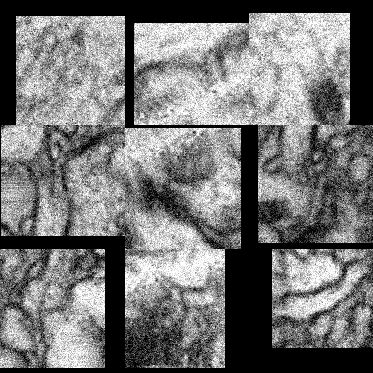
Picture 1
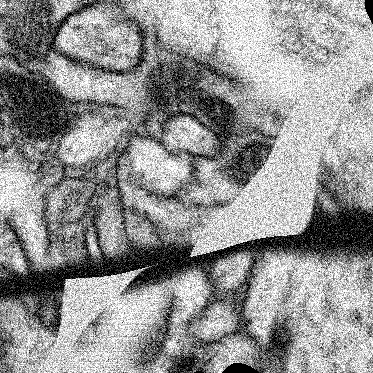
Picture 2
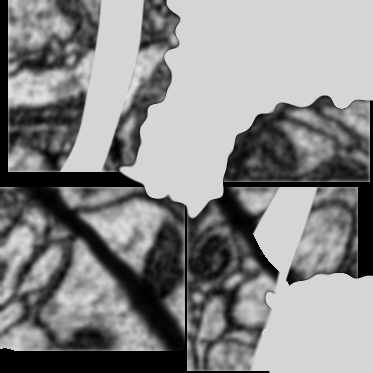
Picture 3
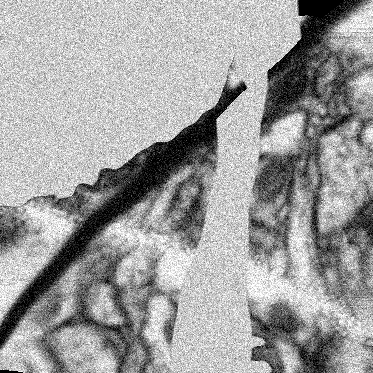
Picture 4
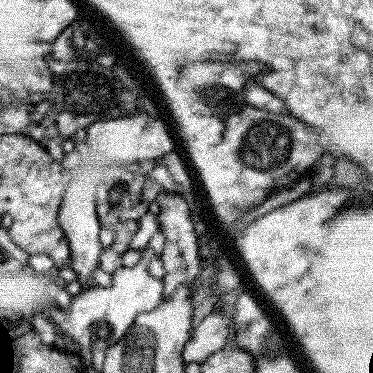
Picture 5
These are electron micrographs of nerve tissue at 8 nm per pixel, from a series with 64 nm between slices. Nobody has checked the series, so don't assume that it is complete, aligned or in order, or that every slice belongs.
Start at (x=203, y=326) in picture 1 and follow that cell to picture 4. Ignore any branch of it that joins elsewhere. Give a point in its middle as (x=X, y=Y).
(x=327, y=73)

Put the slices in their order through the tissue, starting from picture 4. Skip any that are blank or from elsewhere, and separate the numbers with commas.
4, 1, 5, 2, 3

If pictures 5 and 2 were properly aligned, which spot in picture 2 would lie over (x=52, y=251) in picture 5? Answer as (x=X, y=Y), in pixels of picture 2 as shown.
(x=9, y=260)

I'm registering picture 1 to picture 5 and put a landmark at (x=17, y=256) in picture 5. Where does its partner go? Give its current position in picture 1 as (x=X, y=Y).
(x=364, y=133)

